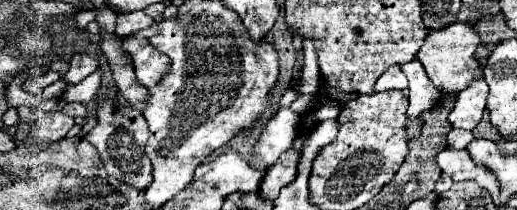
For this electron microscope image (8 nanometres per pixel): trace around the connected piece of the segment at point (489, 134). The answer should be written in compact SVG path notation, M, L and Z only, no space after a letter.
M484 110L484 118L480 120L480 124L478 124L472 132L474 132L476 138L494 138L494 136L500 134L500 132L492 126L492 122L490 122L490 118L488 118L488 110Z

